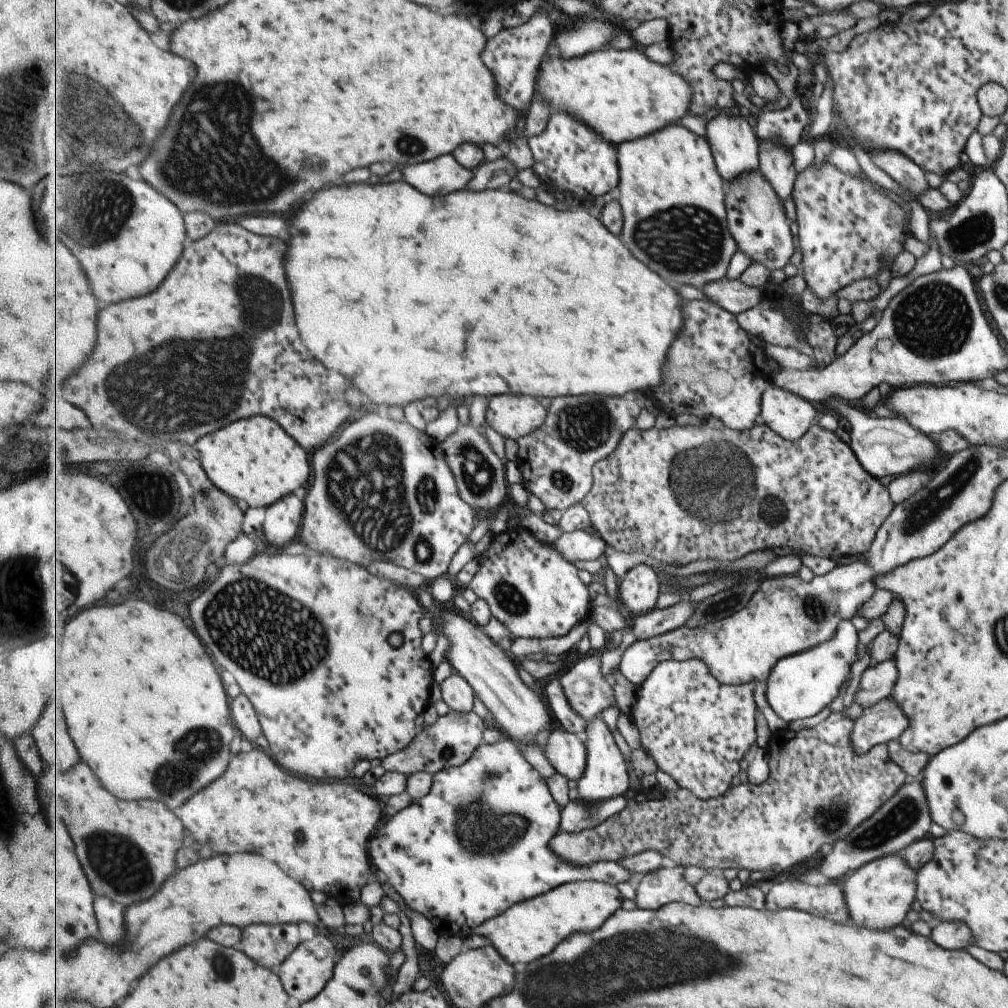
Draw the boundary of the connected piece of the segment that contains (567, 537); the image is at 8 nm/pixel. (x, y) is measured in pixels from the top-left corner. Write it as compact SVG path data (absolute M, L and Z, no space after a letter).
M578 530L575 532L562 533L559 538L551 542L569 562L575 560L591 561L601 558L607 550L607 543L600 535L600 532L585 532Z

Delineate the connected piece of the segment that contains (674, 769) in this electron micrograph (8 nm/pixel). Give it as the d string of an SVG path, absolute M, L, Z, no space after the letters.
M699 658L659 664L638 688L637 704L631 716L640 732L641 746L655 758L659 770L669 774L681 789L690 790L703 800L724 795L732 787L733 778L741 772L741 760L757 740L754 689L754 684L721 684L709 670L709 665Z

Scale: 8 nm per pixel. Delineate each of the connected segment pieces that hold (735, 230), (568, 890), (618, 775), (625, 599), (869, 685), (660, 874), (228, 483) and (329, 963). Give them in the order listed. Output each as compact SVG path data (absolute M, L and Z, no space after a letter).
M757 168L755 172L747 172L739 180L726 182L728 195L725 198L725 206L728 208L727 220L729 221L729 230L733 238L739 244L739 250L749 255L752 261L763 264L769 270L775 268L785 268L797 245L795 236L791 232L789 218L785 214L783 200L773 188L773 184L765 178L765 174Z
M575 881L562 884L541 896L526 900L507 912L487 920L475 933L499 949L509 964L531 964L555 951L575 932L595 932L623 906L617 886L601 881Z
M597 717L597 720L587 724L587 732L583 737L585 746L587 746L587 768L585 768L585 774L583 778L577 781L577 788L581 802L589 804L589 806L595 806L603 800L609 800L613 796L621 796L627 794L629 788L631 788L631 776L629 776L629 766L613 738L613 734L607 724L601 717Z
M640 564L626 573L619 584L619 600L631 612L644 615L657 609L661 596L662 575L651 566Z
M892 659L883 660L879 664L868 667L860 675L853 701L860 706L861 710L875 706L877 701L892 694L895 678L896 668Z
M685 867L659 868L645 874L638 884L634 902L637 909L659 910L671 902L683 902L694 907L704 902L695 885L685 880Z
M255 415L251 416L249 418L241 419L238 421L235 421L234 423L231 423L229 426L226 426L225 428L217 430L217 432L212 432L211 434L208 434L207 436L204 436L199 440L199 442L196 442L196 447L199 449L202 465L205 469L205 472L208 472L209 478L213 481L213 484L217 485L217 488L220 488L225 494L228 494L229 496L232 496L234 499L243 500L243 502L246 504L246 506L253 507L253 508L261 508L261 507L269 507L271 504L275 504L278 500L284 499L285 496L292 495L297 488L301 488L301 486L307 486L307 478L311 476L311 464L309 464L309 454L305 452L305 448L293 438L277 422L277 420L273 420L273 417L269 416L261 416L261 415Z
M316 935L311 940L303 940L301 944L276 969L284 983L285 990L290 994L295 1005L317 998L333 978L337 964L337 948L324 935Z

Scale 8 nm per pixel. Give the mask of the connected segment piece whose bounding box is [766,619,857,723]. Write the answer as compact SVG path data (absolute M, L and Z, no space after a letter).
M850 619L841 620L839 630L825 643L811 648L799 655L781 659L773 668L773 676L766 683L766 701L768 706L785 722L799 718L811 718L825 704L837 698L837 690L845 680L847 668L855 658L855 628Z

